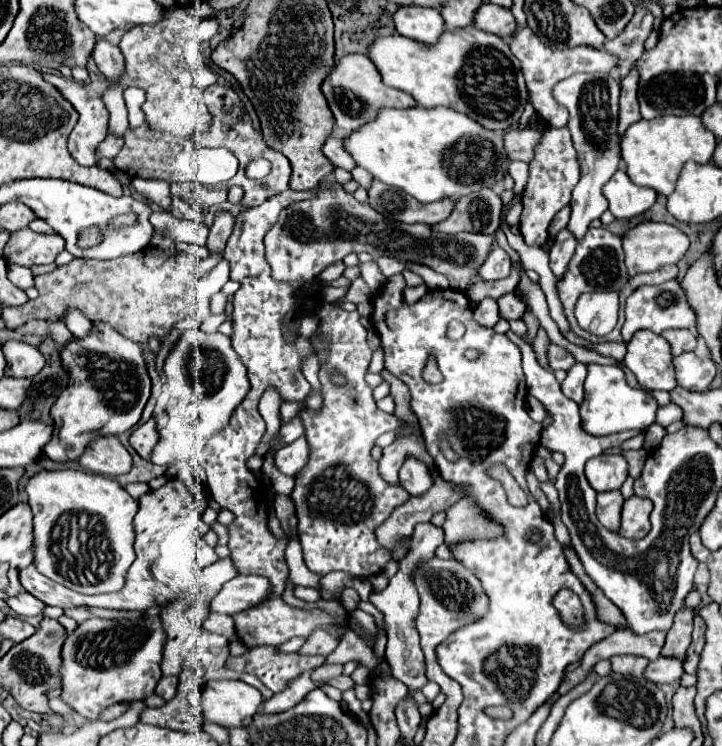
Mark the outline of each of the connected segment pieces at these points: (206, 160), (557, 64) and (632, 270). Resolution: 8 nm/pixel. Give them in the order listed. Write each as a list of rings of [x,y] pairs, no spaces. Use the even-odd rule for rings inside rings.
[[[196,148],[194,170],[200,184],[214,186],[228,182],[236,174],[238,160],[226,148]]]
[[[522,28],[518,30],[510,42],[508,42],[512,54],[520,60],[520,68],[522,68],[522,74],[524,74],[524,80],[526,80],[526,86],[528,86],[528,92],[530,92],[530,102],[538,114],[538,118],[546,124],[546,126],[552,126],[552,128],[562,128],[566,126],[568,122],[568,112],[564,110],[564,106],[560,106],[554,98],[552,98],[552,88],[556,82],[572,76],[572,74],[578,74],[578,72],[602,72],[602,74],[608,74],[614,66],[616,66],[616,58],[610,56],[604,48],[596,50],[596,48],[590,48],[590,46],[576,46],[576,48],[564,48],[564,50],[552,50],[548,46],[544,46],[540,42],[540,38],[536,38],[536,34],[532,34],[532,30]]]
[[[642,222],[624,234],[624,252],[628,276],[642,272],[654,272],[666,264],[678,264],[678,260],[688,250],[688,236],[672,224],[666,222]]]

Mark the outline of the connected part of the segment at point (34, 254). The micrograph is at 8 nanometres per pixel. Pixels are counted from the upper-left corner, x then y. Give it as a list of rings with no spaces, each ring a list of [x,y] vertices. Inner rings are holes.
[[[30,228],[12,232],[10,240],[4,246],[4,258],[10,264],[34,266],[34,264],[50,264],[64,250],[64,238],[58,234],[44,236],[36,234]]]

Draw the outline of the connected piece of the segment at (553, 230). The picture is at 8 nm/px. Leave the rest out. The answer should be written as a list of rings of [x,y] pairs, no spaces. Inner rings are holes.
[[[566,206],[564,212],[560,210],[560,212],[556,214],[556,218],[552,220],[552,226],[550,226],[550,230],[548,230],[550,236],[554,238],[562,228],[566,228],[566,226],[568,226],[568,220],[570,220],[570,206]]]

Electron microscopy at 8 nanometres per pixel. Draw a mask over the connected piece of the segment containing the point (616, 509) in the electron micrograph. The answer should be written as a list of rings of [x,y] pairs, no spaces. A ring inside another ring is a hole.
[[[618,490],[614,492],[600,492],[596,502],[596,516],[604,528],[618,532],[620,530],[620,512],[622,512],[624,498]]]

